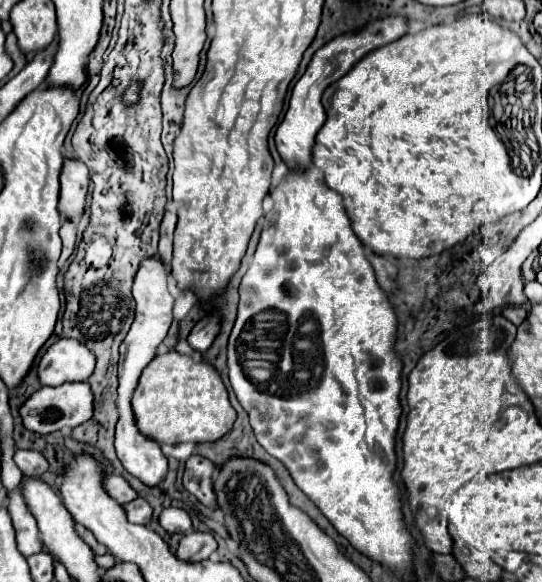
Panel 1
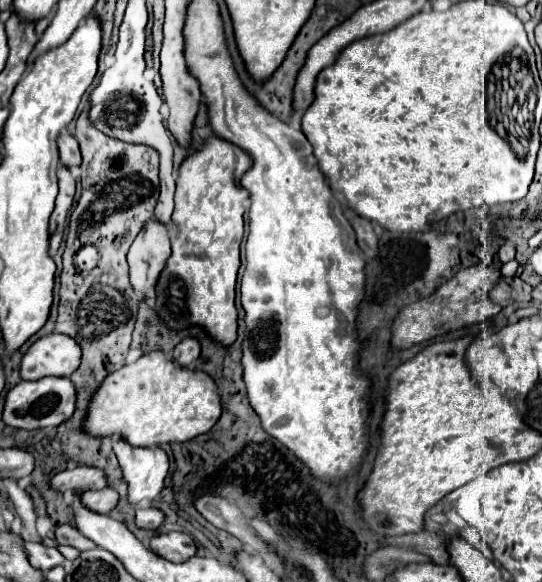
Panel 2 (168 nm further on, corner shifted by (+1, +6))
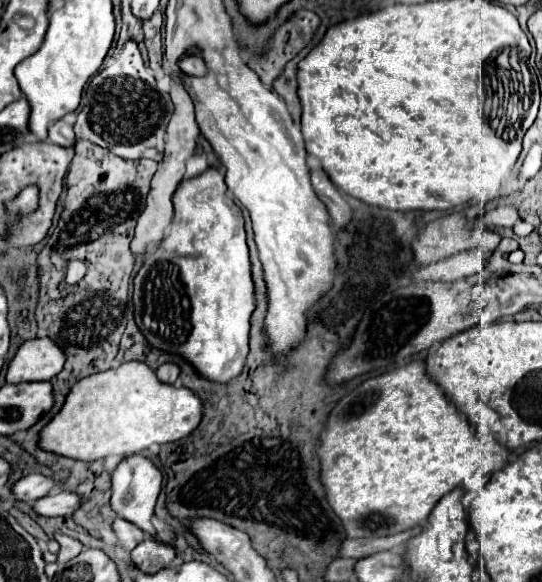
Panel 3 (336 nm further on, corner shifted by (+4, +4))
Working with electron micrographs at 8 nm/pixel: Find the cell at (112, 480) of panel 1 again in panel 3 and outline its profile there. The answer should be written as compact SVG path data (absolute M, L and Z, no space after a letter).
M33 473L33 475L27 475L21 481L17 481L15 487L13 487L13 493L21 501L35 503L41 497L47 497L53 491L53 487L57 487L57 485L59 485L57 479Z

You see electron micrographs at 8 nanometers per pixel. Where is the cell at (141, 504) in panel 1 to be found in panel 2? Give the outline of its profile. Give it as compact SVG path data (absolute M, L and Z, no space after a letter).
M104 487L102 491L84 491L80 493L80 503L96 513L108 513L116 507L118 495L110 487Z

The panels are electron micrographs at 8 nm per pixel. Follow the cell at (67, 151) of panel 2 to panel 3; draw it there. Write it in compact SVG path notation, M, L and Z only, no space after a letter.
M57 121L53 127L49 127L49 141L59 147L75 147L75 133L73 127L67 121Z

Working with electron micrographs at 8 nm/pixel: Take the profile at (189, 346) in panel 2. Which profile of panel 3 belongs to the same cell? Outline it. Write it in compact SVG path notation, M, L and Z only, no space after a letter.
M163 363L159 369L157 369L157 377L163 381L163 383L175 383L177 377L179 377L181 369L177 363Z

